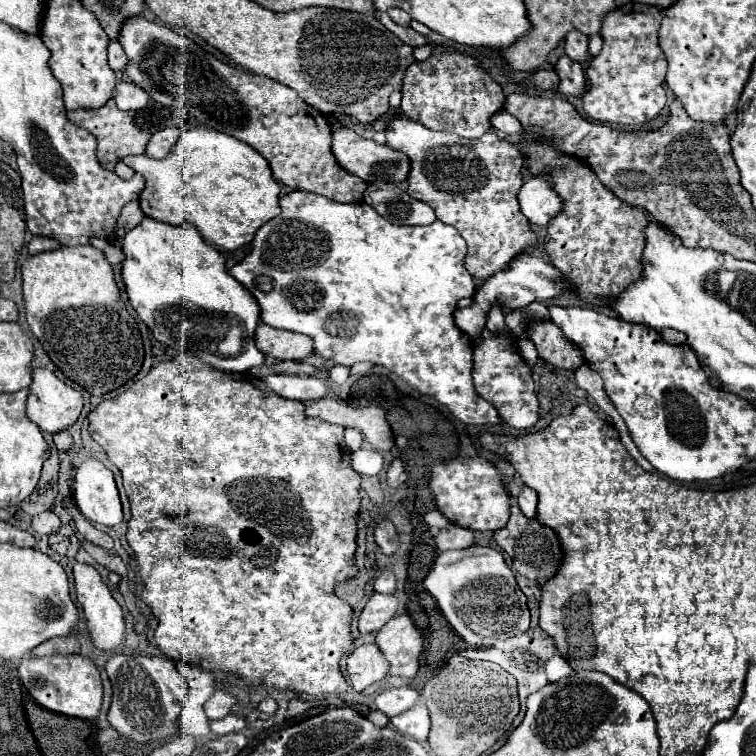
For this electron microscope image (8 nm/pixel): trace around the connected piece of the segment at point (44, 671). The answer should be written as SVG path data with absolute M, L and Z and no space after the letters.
M80 654L74 656L26 656L18 664L18 676L32 696L32 700L52 712L64 716L76 716L92 720L98 716L102 706L102 680L100 670L92 658L84 658Z

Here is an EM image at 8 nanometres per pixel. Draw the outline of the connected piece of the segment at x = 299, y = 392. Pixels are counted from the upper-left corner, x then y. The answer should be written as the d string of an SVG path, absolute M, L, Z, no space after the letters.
M274 374L264 378L266 386L282 398L294 398L300 402L320 400L328 394L328 388L312 376L292 376L292 374Z

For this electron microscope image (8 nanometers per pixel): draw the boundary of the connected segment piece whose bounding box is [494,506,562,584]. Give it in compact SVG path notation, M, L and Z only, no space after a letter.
M518 506L510 508L510 520L504 528L500 528L494 534L494 540L506 554L512 556L514 570L518 570L526 578L538 580L540 584L544 584L550 576L554 576L554 572L558 570L558 566L562 562L562 550L560 550L560 542L558 542L558 536L554 534L554 530L538 524L538 520L530 520L530 518L522 516Z

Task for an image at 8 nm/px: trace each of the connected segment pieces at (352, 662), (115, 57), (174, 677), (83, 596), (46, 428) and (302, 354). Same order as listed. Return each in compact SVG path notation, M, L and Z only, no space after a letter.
M362 644L348 656L348 678L356 692L366 690L370 684L388 674L388 664L376 644Z
M108 50L108 64L112 70L124 70L126 68L126 54L124 50Z
M116 654L108 660L106 672L114 688L108 720L122 736L136 744L148 744L150 740L160 742L174 736L176 720L188 696L188 684L172 660L160 656Z
M76 564L74 566L74 580L76 580L76 596L78 596L78 602L82 604L92 644L96 648L100 648L100 650L114 650L114 648L118 648L124 642L124 638L126 638L124 614L122 614L120 604L112 598L108 586L102 582L100 574L96 572L96 568L92 568L88 564Z
M46 368L32 370L32 384L26 414L42 432L56 434L72 426L82 410L84 398L78 390L58 380Z
M258 324L256 326L256 346L262 354L272 356L276 360L304 360L306 356L312 354L314 344L308 336L290 332L290 330L278 330L270 328L268 324Z

